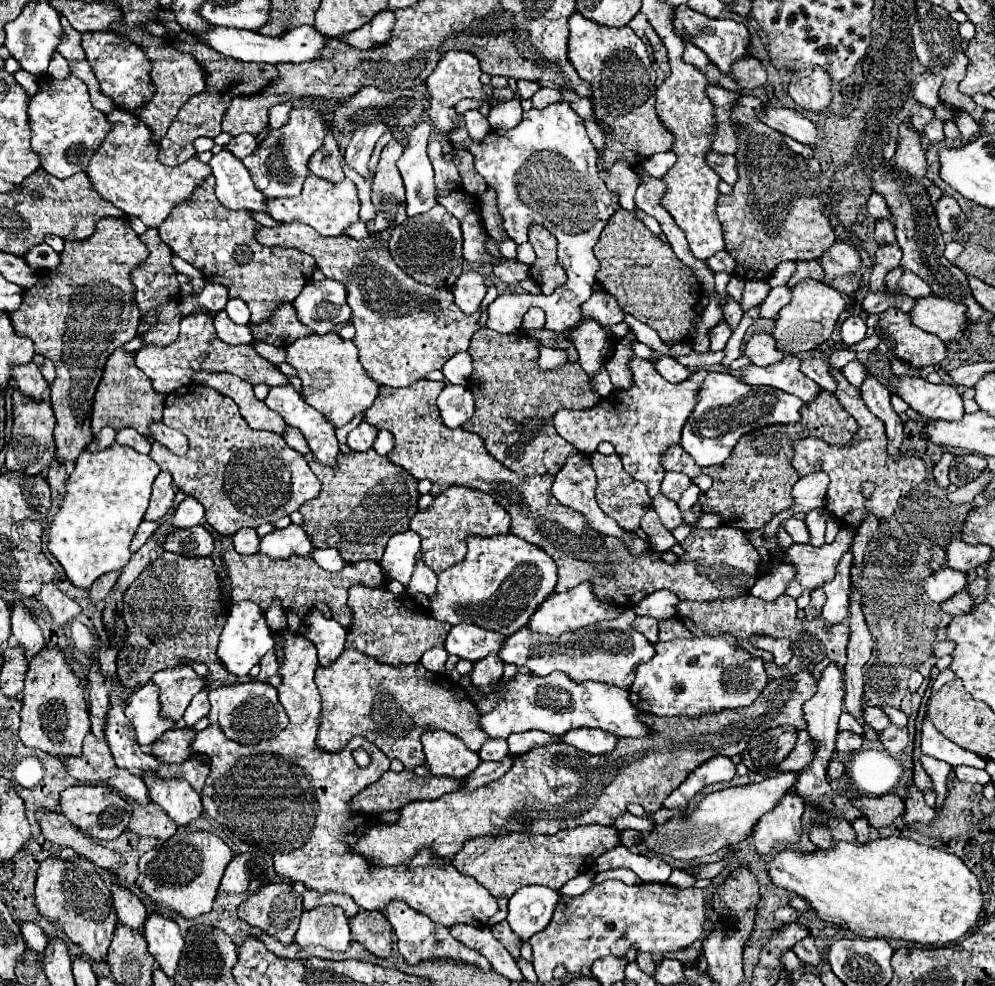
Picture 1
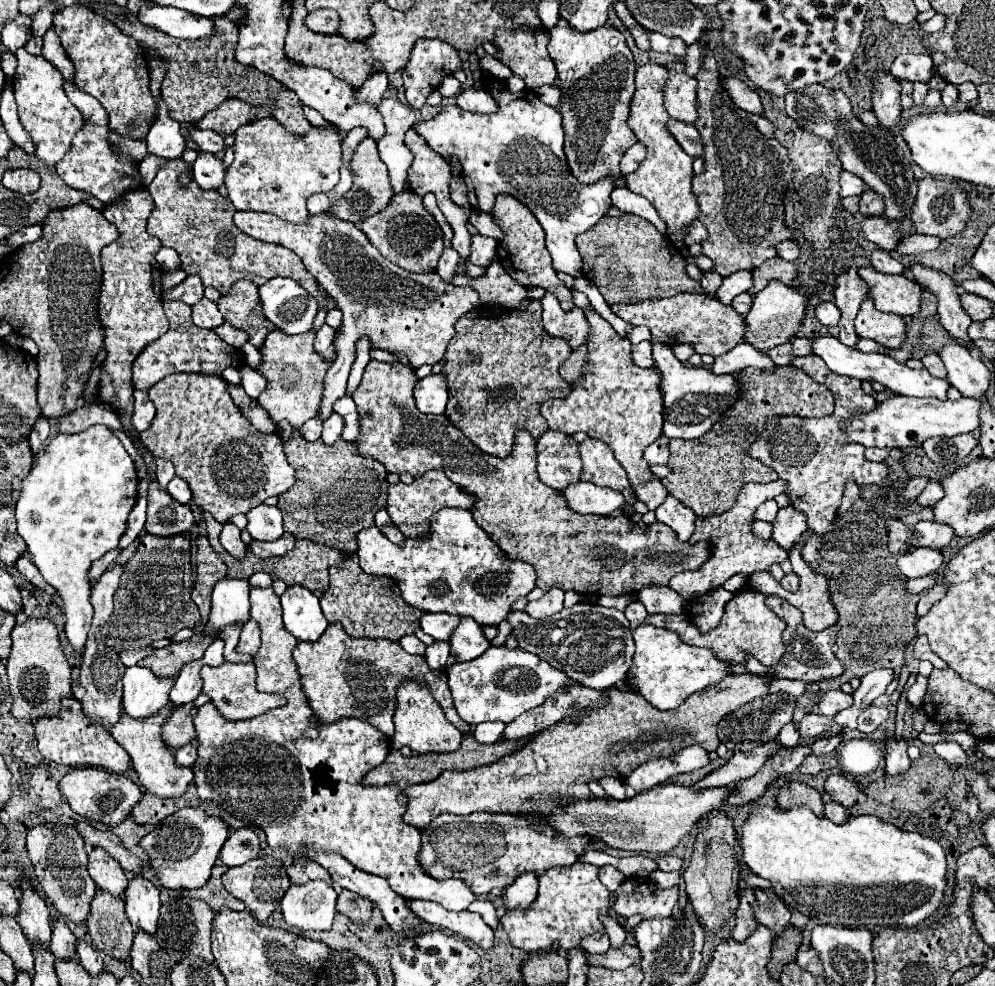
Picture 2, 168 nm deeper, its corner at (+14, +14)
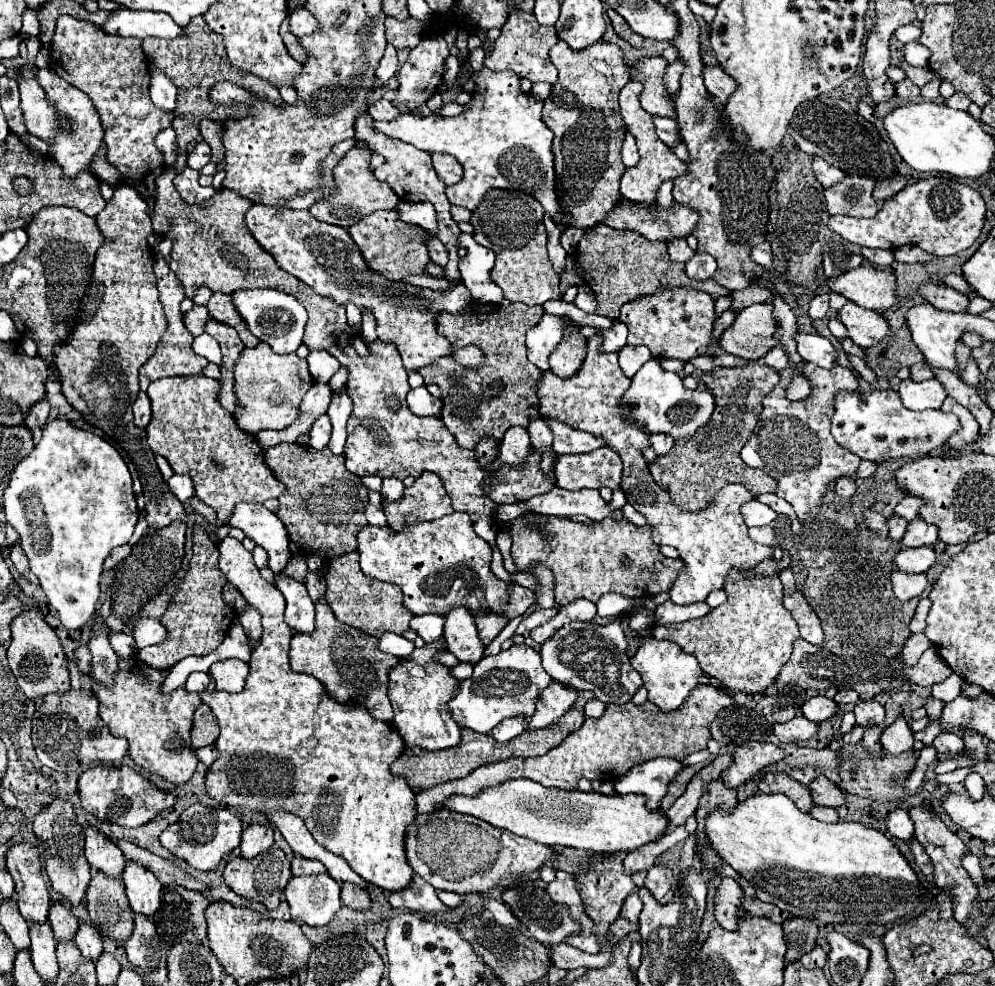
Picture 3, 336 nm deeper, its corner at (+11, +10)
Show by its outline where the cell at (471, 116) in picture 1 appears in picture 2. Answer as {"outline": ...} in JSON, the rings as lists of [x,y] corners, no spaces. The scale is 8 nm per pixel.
{"outline":[[[448,75],[448,77],[444,77],[444,81],[440,83],[438,91],[442,93],[442,97],[456,97],[456,95],[460,93],[460,81],[454,79],[452,75]]]}

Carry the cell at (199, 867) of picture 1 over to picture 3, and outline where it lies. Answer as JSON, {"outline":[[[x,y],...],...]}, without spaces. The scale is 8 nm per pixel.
{"outline":[[[201,803],[191,805],[189,809],[185,809],[179,817],[179,821],[175,821],[173,825],[169,825],[159,841],[165,849],[169,849],[173,853],[173,857],[183,859],[189,867],[209,873],[213,871],[221,859],[229,853],[233,853],[235,847],[239,847],[241,843],[241,819],[231,811],[231,809],[221,809],[221,807],[205,807]]]}

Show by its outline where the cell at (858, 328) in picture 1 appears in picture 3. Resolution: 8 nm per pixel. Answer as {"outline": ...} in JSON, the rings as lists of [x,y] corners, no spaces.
{"outline":[[[817,295],[817,297],[811,301],[809,317],[811,317],[811,319],[825,319],[827,313],[829,313],[829,295]]]}

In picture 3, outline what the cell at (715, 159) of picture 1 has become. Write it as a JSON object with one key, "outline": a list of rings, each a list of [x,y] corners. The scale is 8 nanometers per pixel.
{"outline":[[[653,117],[653,123],[655,123],[655,129],[657,129],[657,137],[669,145],[669,147],[677,147],[681,143],[681,137],[679,137],[679,123],[675,119],[669,119],[669,117]]]}

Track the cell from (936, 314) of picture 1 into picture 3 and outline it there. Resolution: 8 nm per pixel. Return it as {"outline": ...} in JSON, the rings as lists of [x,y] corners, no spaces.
{"outline":[[[861,265],[837,279],[827,279],[827,285],[831,291],[841,293],[849,301],[871,311],[883,313],[897,303],[895,275],[873,265]]]}

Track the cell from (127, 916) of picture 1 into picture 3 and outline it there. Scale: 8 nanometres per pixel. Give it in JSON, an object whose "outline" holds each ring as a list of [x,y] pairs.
{"outline":[[[93,827],[85,829],[85,857],[95,871],[101,871],[105,877],[121,879],[121,873],[125,869],[123,853]]]}

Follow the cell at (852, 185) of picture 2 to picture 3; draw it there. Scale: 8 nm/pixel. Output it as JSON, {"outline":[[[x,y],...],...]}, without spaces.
{"outline":[[[815,157],[815,161],[813,161],[813,171],[815,171],[815,177],[821,181],[821,185],[823,185],[825,189],[829,189],[831,185],[835,185],[837,181],[843,181],[843,177],[845,177],[845,173],[843,173],[841,169],[829,165],[829,163],[827,163],[825,159],[821,159],[821,157]]]}

